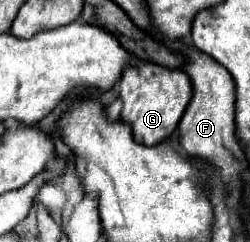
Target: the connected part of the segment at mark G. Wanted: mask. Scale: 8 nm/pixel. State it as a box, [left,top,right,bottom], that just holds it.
[120,61,192,145]

